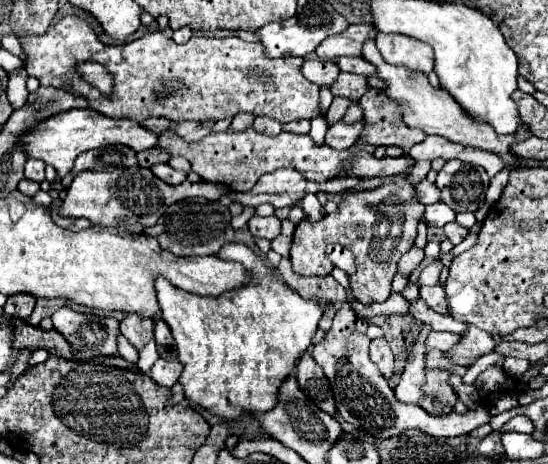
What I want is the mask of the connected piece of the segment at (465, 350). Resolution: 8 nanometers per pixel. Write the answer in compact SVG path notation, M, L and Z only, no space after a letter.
M468 326L468 334L460 340L460 344L456 344L456 346L452 348L452 352L446 354L446 356L448 356L448 360L450 360L452 364L470 366L470 364L474 364L474 360L476 360L478 356L492 352L494 344L496 344L496 342L494 342L492 334L488 334L488 332L484 332L484 330L476 328L476 326Z

